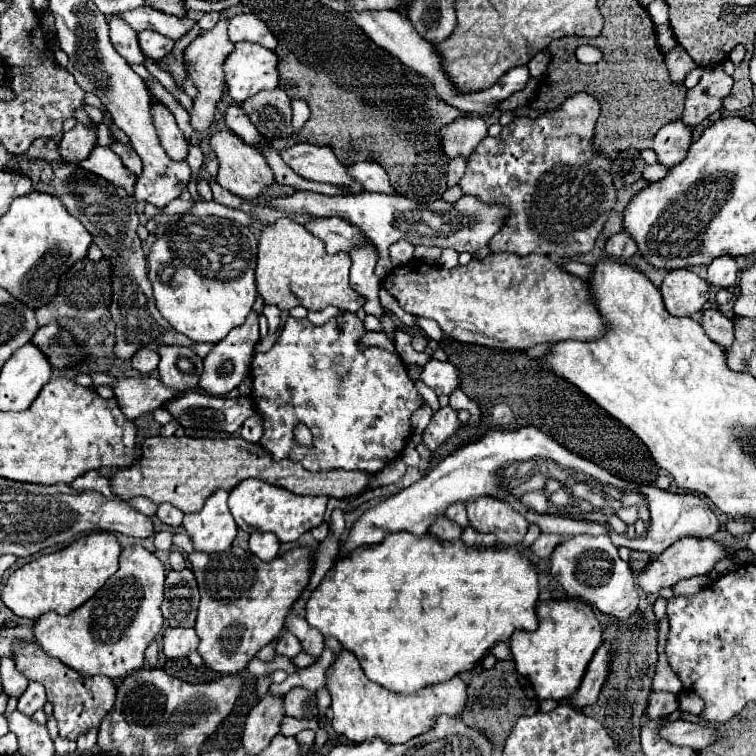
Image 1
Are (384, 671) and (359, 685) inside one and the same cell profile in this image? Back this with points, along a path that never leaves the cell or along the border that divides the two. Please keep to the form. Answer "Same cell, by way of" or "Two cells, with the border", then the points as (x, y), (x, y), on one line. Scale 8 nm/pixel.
Two cells, with the border (343, 648), (354, 653), (364, 670), (365, 676), (370, 681), (396, 693), (415, 693), (424, 687), (443, 683), (459, 676)

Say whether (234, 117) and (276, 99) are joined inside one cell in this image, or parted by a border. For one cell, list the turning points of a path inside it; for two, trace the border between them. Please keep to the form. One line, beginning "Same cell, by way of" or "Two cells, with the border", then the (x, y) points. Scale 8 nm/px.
Two cells, with the border (242, 104), (243, 112), (250, 118), (251, 124), (255, 125), (255, 128), (258, 130), (259, 136), (265, 137), (267, 140), (269, 140), (270, 143)

